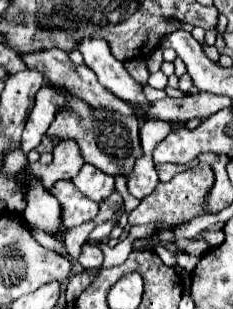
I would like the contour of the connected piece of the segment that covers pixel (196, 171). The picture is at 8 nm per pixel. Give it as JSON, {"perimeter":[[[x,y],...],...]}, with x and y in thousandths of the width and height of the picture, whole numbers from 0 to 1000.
{"perimeter":[[[854,524],[845,537],[760,563],[734,589],[682,589],[682,602],[665,608],[657,628],[639,628],[631,641],[605,647],[605,660],[554,686],[554,731],[588,731],[588,725],[639,725],[639,718],[700,718],[734,738],[785,725],[785,718],[811,718],[828,699],[854,699],[871,693],[871,667],[880,667],[880,647],[888,647],[888,628],[914,602],[923,576],[914,576],[914,557],[906,557],[906,537],[888,524]]]}

